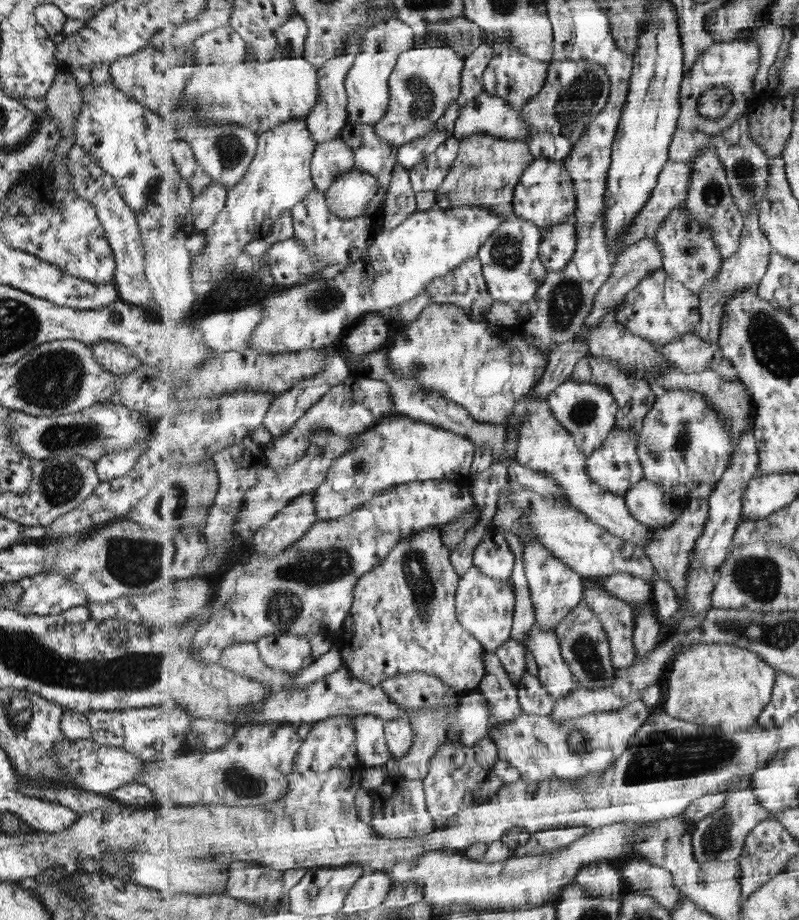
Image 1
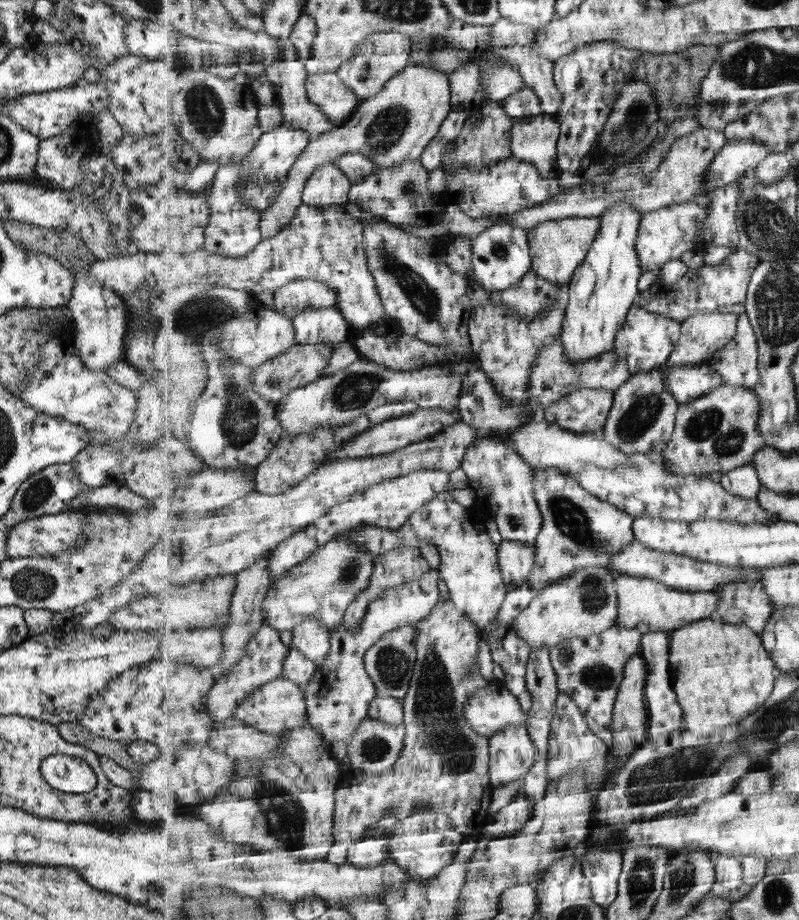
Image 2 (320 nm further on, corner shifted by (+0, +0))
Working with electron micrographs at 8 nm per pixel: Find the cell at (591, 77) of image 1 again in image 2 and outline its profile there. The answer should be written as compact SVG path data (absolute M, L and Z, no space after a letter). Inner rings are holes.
M606 40L580 46L554 63L554 80L564 96L562 110L556 115L562 124L557 162L560 171L576 174L581 160L592 153L595 139L603 130L614 102L624 87L634 80L641 53L642 50Z

